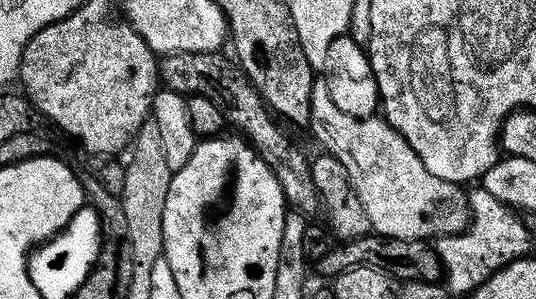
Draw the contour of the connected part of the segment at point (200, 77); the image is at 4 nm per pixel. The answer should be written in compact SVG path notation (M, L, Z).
M224 52L215 53L171 53L162 56L159 61L159 77L164 88L174 89L176 93L182 95L200 95L211 99L215 107L221 109L221 114L225 116L226 122L230 126L234 125L238 134L244 135L245 139L253 146L255 152L261 156L263 163L271 167L275 179L279 179L279 187L283 187L283 195L290 206L296 207L306 215L312 215L321 209L321 197L315 187L315 179L311 179L311 161L305 153L280 129L278 118L274 116L265 100L257 93L257 89L249 82L249 78L241 72L240 68L232 60L224 57Z

